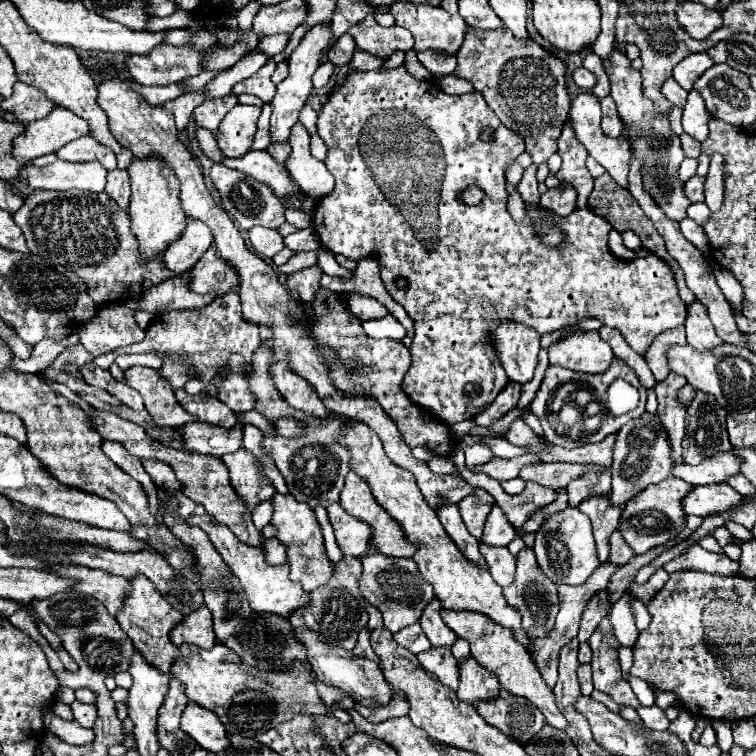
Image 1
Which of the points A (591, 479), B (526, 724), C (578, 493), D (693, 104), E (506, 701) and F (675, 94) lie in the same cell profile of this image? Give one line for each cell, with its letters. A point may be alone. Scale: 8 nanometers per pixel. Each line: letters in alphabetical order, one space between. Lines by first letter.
A C
B E
D
F

